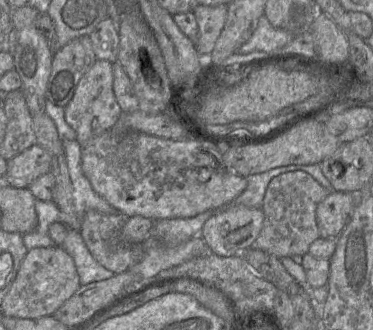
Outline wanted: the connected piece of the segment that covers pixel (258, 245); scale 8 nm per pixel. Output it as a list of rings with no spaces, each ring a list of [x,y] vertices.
[[[290,171],[274,177],[268,184],[263,199],[262,228],[251,248],[278,258],[304,256],[311,243],[321,237],[316,222],[316,208],[327,193],[321,184],[304,171]]]

